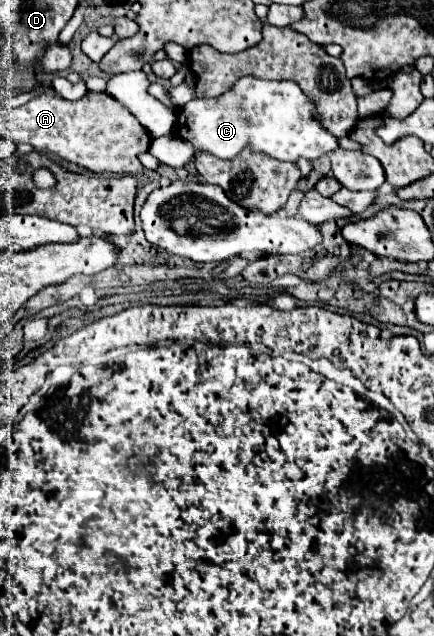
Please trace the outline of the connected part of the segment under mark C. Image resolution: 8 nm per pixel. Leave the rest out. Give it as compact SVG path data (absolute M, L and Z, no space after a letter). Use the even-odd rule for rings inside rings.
M240 78L234 88L218 98L194 98L184 108L182 136L192 142L194 154L210 152L222 160L234 160L238 152L250 148L276 160L296 162L298 158L316 160L338 148L338 138L326 132L316 118L316 104L292 80Z

